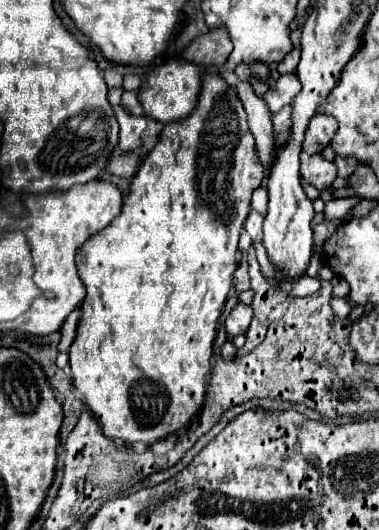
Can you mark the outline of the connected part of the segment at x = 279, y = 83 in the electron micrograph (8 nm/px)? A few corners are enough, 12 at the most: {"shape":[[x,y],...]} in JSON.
{"shape":[[280,75],[262,95],[270,113],[278,113],[296,97],[296,75]]}

